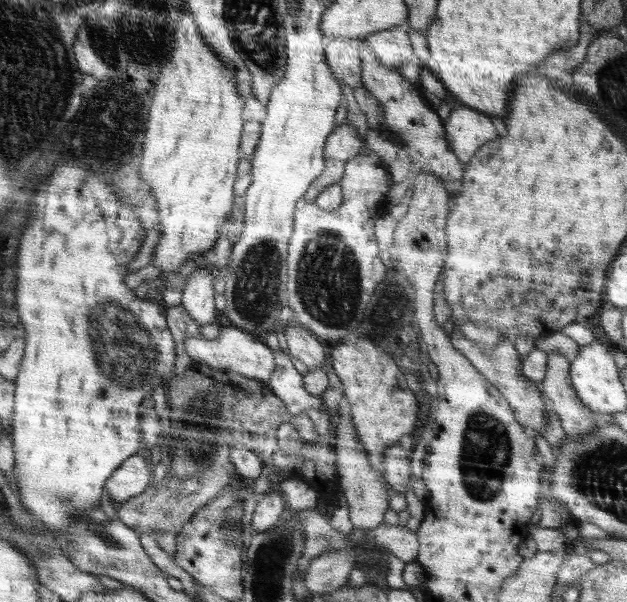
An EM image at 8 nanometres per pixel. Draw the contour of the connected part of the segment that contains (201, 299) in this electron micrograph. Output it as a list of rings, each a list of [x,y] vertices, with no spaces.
[[[197,267],[183,284],[183,298],[180,308],[184,308],[189,316],[200,326],[211,324],[215,320],[218,311],[215,309],[213,289],[213,275],[211,268]]]

